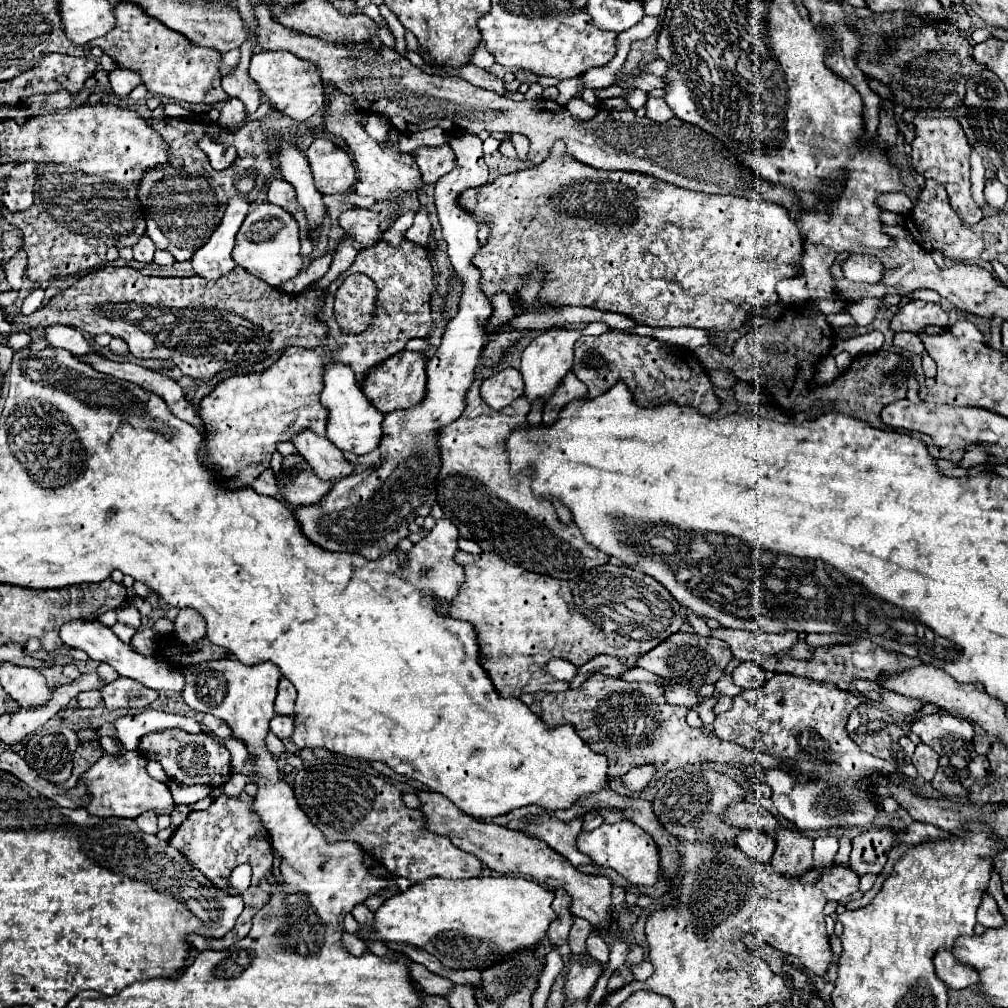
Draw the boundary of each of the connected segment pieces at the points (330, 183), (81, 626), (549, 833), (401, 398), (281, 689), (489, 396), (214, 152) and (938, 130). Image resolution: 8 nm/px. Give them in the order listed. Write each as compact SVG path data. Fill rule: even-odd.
M320 137L308 147L308 163L314 171L314 181L320 193L346 193L356 183L352 157L332 141Z
M70 621L70 623L64 623L64 625L60 627L60 639L62 639L62 643L68 645L68 647L84 651L90 659L112 665L118 675L136 679L136 681L140 681L142 685L146 685L146 687L150 687L150 689L156 689L156 691L170 689L170 691L178 691L178 693L184 691L186 681L184 681L182 673L180 673L176 667L164 665L162 661L156 661L154 657L144 657L144 655L132 651L130 645L122 643L122 641L112 633L112 629L104 627L100 621Z
M536 815L528 819L522 833L542 839L550 849L566 857L572 865L590 865L592 861L586 855L580 855L580 851L576 849L576 837L580 829L582 829L580 817L564 823L552 815Z
M398 351L366 373L362 381L362 393L380 413L390 413L394 409L406 409L420 403L426 393L426 359L416 351Z
M280 679L280 685L278 685L278 697L276 697L276 705L274 705L274 711L276 715L294 715L294 701L296 701L296 691L294 691L294 685L288 681L288 679Z
M504 369L498 375L486 379L480 387L480 395L494 411L500 411L512 405L524 391L524 381L520 371Z
M202 137L198 141L198 147L206 153L206 157L210 159L210 165L216 169L216 171L224 171L228 169L230 165L234 165L234 161L238 159L238 153L234 147L228 147L224 143L218 143L210 137Z
M920 115L914 117L914 141L912 141L912 153L910 153L912 167L924 179L934 179L946 189L950 207L954 207L956 215L968 227L982 219L982 209L976 207L970 193L970 151L971 146L968 145L966 134L954 117L940 117L940 119L930 119Z

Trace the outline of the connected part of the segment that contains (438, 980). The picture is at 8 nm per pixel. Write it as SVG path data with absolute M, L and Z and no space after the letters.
M410 963L410 973L414 977L414 981L422 987L424 993L432 993L432 995L446 995L450 993L450 989L454 987L454 983L446 977L440 977L432 971L428 971L426 967L418 965L418 963Z

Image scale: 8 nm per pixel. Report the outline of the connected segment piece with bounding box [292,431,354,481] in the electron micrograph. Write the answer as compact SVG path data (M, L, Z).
M302 431L292 443L320 479L338 481L354 473L354 465L344 459L342 451L330 439L318 437L314 431Z

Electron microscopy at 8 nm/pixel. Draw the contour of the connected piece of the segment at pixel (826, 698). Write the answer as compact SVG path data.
M774 675L764 687L748 689L734 697L734 705L730 711L716 715L714 719L714 735L722 741L732 741L742 747L758 749L770 753L778 759L786 759L786 763L798 763L798 767L810 767L818 779L814 783L806 783L806 787L798 787L798 779L790 779L784 771L770 771L766 775L766 783L772 787L772 803L780 811L782 817L792 821L800 831L802 829L822 829L822 827L870 827L880 807L874 807L870 799L866 799L866 787L858 787L858 779L866 779L866 775L890 775L892 763L878 759L870 753L864 753L850 739L846 731L848 715L860 705L860 699L852 693L840 691L834 685L822 685L812 679L802 679L794 675Z

